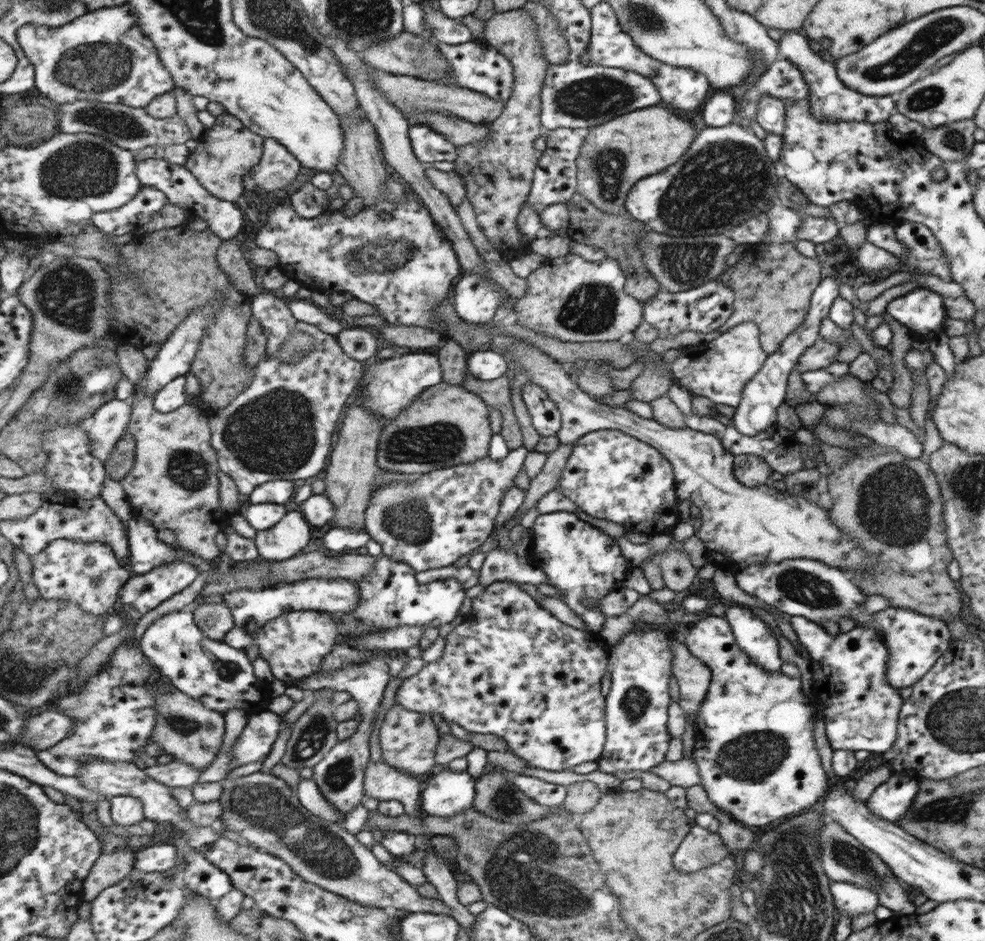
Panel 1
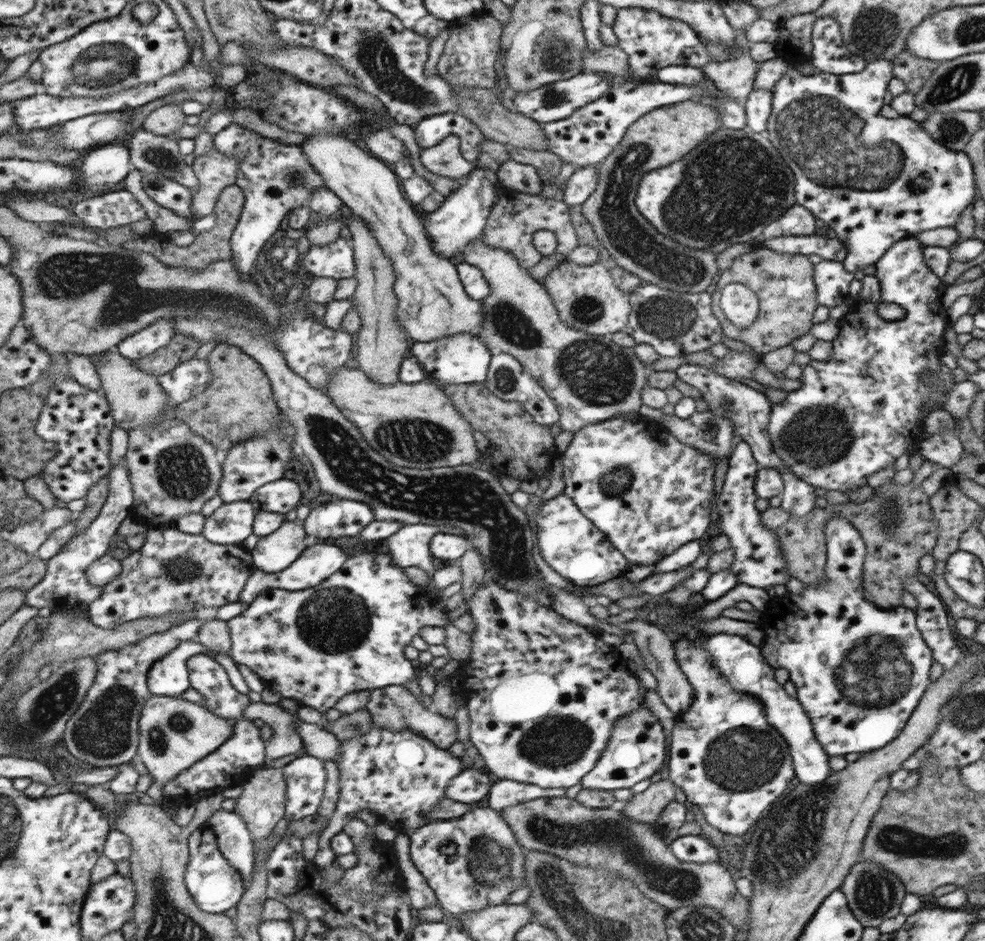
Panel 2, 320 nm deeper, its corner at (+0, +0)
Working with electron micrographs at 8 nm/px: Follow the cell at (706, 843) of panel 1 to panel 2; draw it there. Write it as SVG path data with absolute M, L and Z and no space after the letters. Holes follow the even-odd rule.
M702 834L681 836L671 841L668 846L681 861L697 864L717 862L717 847L713 846Z

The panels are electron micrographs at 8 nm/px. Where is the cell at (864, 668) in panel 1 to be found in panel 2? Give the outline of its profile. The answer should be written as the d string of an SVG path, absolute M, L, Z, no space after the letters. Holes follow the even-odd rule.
M831 513L826 518L824 526L824 536L827 541L827 562L825 563L825 580L819 582L817 586L803 585L801 596L797 597L792 593L784 593L783 596L777 598L773 596L770 602L762 612L762 617L756 624L757 629L763 633L763 642L760 646L760 652L763 654L764 660L767 661L772 668L785 668L788 672L788 680L793 683L793 687L797 691L795 699L803 706L809 720L812 723L812 728L815 730L815 738L819 741L821 748L824 749L828 758L833 756L844 756L849 752L866 752L879 751L883 746L887 746L889 742L896 738L903 730L903 722L908 720L909 715L915 710L917 703L923 696L923 690L927 688L929 680L929 666L931 666L932 651L928 647L924 637L916 628L916 614L905 608L902 604L897 605L897 608L881 609L872 601L865 600L863 596L863 586L861 586L861 576L863 576L863 564L865 556L864 541L860 537L860 533L856 528L853 528L848 523L846 518L839 514Z

